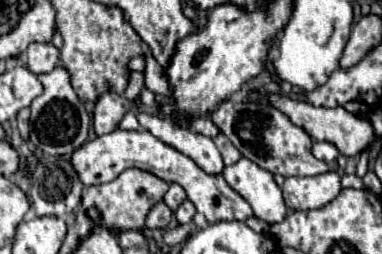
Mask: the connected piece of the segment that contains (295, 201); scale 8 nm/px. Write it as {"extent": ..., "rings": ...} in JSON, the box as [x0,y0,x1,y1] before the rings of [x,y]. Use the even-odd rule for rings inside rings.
{"extent":[282,170,342,210],"rings":[[[330,170],[318,176],[304,176],[296,178],[290,176],[286,178],[282,192],[284,192],[284,202],[290,210],[312,210],[312,208],[322,208],[330,200],[338,196],[342,190],[340,186],[340,172]]]}

